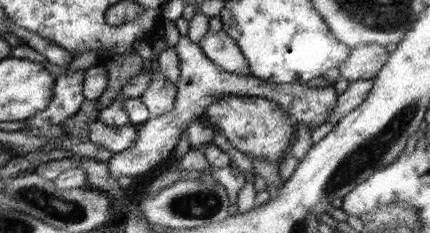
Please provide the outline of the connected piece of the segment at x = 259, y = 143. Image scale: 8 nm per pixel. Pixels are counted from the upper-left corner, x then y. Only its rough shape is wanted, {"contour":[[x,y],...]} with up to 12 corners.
{"contour":[[227,95],[203,117],[238,151],[279,161],[289,114],[263,97]]}

